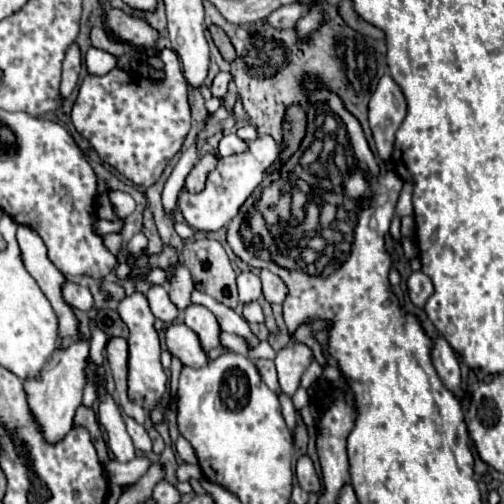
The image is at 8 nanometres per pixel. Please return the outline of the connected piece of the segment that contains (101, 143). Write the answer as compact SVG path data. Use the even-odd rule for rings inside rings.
M167 49L165 81L159 83L139 79L121 69L113 69L101 77L87 75L79 87L71 119L75 129L93 145L105 163L135 185L153 185L171 157L181 149L191 127L187 81L181 73L177 53Z

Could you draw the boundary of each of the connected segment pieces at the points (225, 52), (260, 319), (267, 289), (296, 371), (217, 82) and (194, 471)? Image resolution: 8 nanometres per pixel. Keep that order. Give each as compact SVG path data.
M213 25L213 27L209 29L209 33L211 33L211 37L213 37L213 43L217 45L219 53L223 55L223 59L225 59L225 61L233 61L233 59L235 59L235 49L233 49L233 45L231 45L229 37L225 35L225 31Z
M259 303L243 305L243 317L245 317L249 323L265 323L265 315L263 315L263 309L259 307Z
M267 269L261 271L261 281L263 281L263 295L265 295L265 299L271 305L273 303L283 303L285 293L287 293L285 283L277 275L273 275L271 271L267 271Z
M295 343L293 347L281 349L277 353L275 365L277 365L277 373L279 373L279 385L285 395L289 395L289 397L295 395L295 391L299 389L301 375L309 367L311 359L313 359L313 353L303 343Z
M221 71L221 73L213 79L213 83L211 83L211 95L221 99L221 97L227 93L227 85L229 85L231 79L233 79L233 77L231 77L229 73L223 73L223 71Z
M187 463L179 465L177 479L179 481L185 481L185 479L191 479L191 477L199 477L199 467L197 465L187 465Z

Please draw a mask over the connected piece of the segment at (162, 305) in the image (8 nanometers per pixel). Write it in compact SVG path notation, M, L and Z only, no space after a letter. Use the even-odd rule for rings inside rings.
M153 285L149 289L149 293L147 293L147 301L149 301L149 307L151 307L153 315L157 319L161 319L163 323L173 323L179 317L179 311L169 301L169 295L167 295L167 289L165 287Z

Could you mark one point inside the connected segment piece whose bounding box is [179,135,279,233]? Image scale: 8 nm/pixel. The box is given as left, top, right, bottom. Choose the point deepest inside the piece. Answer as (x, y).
(235, 177)

